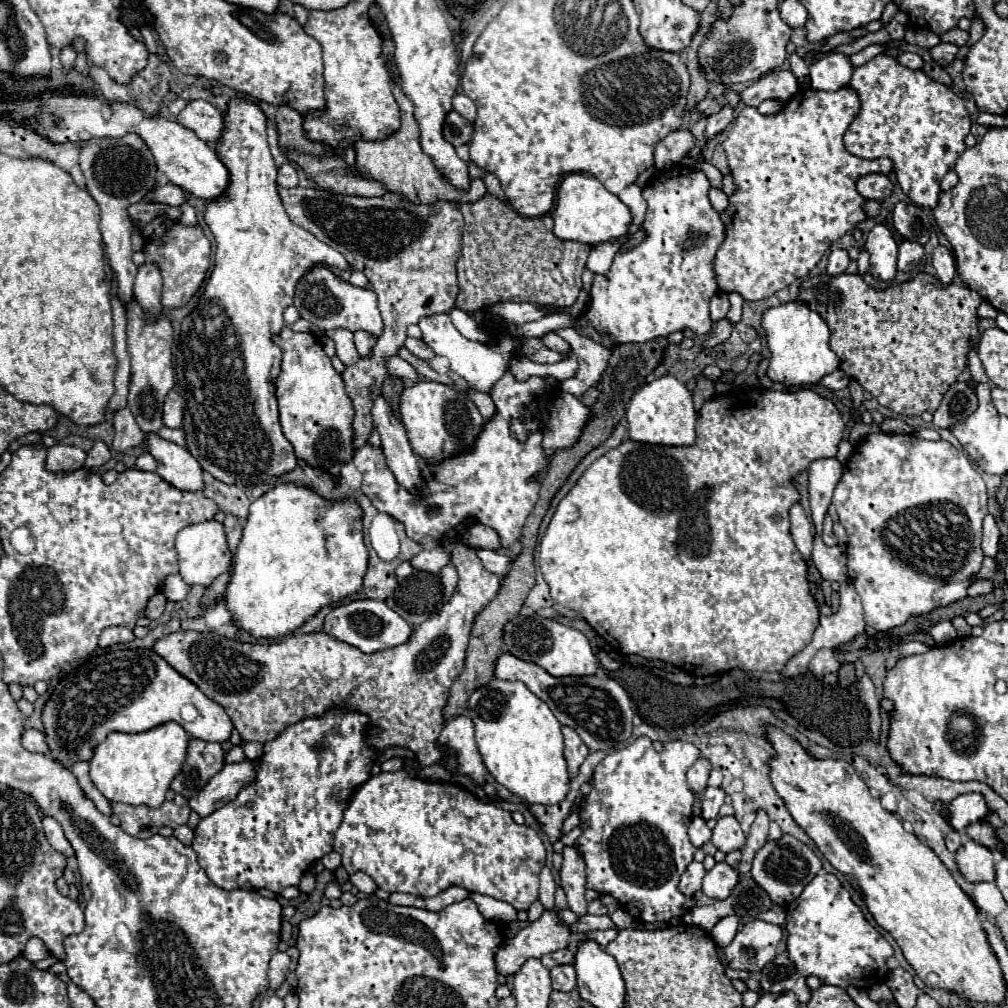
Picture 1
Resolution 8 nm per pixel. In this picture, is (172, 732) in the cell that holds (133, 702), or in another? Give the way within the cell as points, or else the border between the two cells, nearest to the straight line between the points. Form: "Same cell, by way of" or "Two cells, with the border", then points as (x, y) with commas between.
Two cells, with the border (109, 734), (111, 732), (146, 732), (151, 730), (151, 728), (155, 728), (155, 726), (159, 726), (159, 724), (175, 721), (181, 724), (192, 738)

